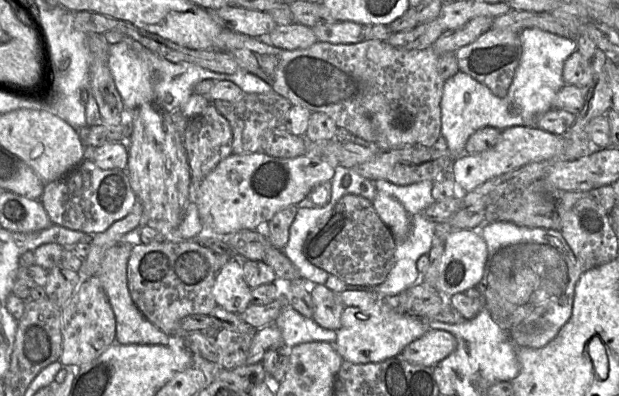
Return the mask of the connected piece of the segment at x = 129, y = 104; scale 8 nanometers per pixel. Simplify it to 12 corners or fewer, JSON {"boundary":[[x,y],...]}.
{"boundary":[[130,37],[109,46],[108,66],[127,114],[144,104],[170,113],[181,107],[198,82],[274,91],[250,72],[174,63]]}

